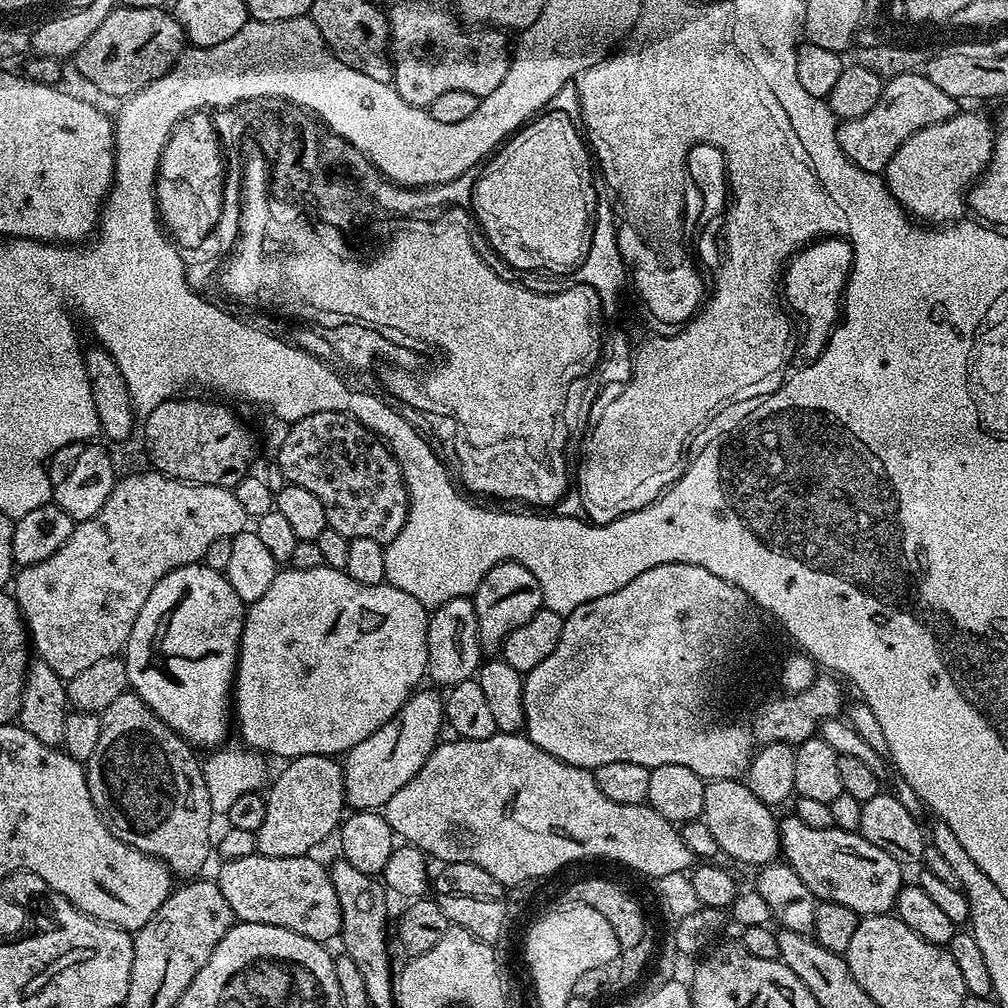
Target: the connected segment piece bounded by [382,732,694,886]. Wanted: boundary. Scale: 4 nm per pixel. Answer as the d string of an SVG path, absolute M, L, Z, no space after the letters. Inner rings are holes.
M497 732L495 736L481 740L451 739L437 743L422 770L418 770L418 774L414 774L414 778L410 778L382 810L393 833L403 843L421 848L433 861L473 864L505 886L526 879L546 878L551 872L587 856L617 860L649 878L688 872L693 867L694 857L686 848L686 842L682 842L677 825L662 818L662 814L649 808L647 803L610 802L610 798L598 790L596 777L589 769L546 754L546 750L534 746L527 735Z

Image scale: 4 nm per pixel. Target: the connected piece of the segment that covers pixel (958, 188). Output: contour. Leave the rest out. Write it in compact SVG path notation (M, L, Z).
M957 111L948 120L918 130L910 138L906 138L902 146L898 146L886 169L886 183L890 194L917 221L928 226L951 225L965 215L968 190L992 161L992 148L995 145L996 134L991 119L987 120L980 112Z

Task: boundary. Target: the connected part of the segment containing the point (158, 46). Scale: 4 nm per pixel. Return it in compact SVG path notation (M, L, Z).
M117 6L112 13L86 38L86 42L76 51L74 63L84 80L89 80L104 96L123 98L132 96L150 82L162 78L180 61L180 55L186 50L186 37L175 15L164 8L125 8Z

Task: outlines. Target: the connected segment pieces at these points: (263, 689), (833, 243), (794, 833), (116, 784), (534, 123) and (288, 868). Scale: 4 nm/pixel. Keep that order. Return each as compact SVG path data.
M288 566L277 571L274 582L270 582L270 590L262 594L253 604L247 605L244 613L244 629L240 635L240 656L236 660L236 678L234 681L234 724L240 727L240 736L249 749L261 754L295 758L298 756L330 756L339 757L347 754L362 738L370 738L378 726L390 722L399 708L408 701L408 697L421 687L427 666L427 624L429 609L418 598L406 594L406 590L398 590L387 582L374 586L362 586L354 582L347 572L339 568L321 566L314 570L298 570Z
M841 237L821 238L798 251L782 274L782 292L791 311L804 320L806 330L802 338L802 352L807 361L820 356L828 344L833 329L839 323L845 286L853 262L852 245Z
M788 814L780 820L780 851L783 859L810 886L817 901L838 902L838 906L850 906L861 918L866 916L886 916L895 909L896 899L906 883L905 869L886 850L878 850L874 842L866 842L859 832L847 832L841 828L813 830L806 826L796 815Z
M131 690L118 694L118 698L114 698L114 702L110 702L110 706L106 706L106 710L99 713L99 718L102 734L98 734L98 746L95 748L92 757L86 762L86 771L88 773L88 785L90 786L90 798L102 818L102 822L108 827L110 834L114 834L114 838L134 846L134 850L138 850L142 854L152 856L154 859L163 862L173 877L199 877L203 873L200 871L203 870L208 855L214 852L214 832L212 836L214 813L210 790L206 786L206 778L202 771L201 757L199 755L196 757L195 754L197 755L197 753L194 751L193 745L186 743L181 736L177 736L174 730L170 730L170 726L166 726L166 722L162 722L162 718L158 718L158 714L154 714L154 710L150 710L150 706L146 706L146 702L142 702L140 695Z
M545 111L508 137L480 168L480 188L476 188L476 212L496 240L499 255L507 260L507 269L516 276L552 278L560 272L572 272L584 252L594 252L592 219L596 216L596 188L592 185L594 160L577 121L564 112Z
M311 855L294 858L270 858L269 856L247 856L237 860L224 860L220 873L214 876L216 884L222 890L226 902L230 902L230 910L237 921L246 924L265 924L266 926L282 926L286 930L294 930L294 934L302 934L306 938L327 945L328 940L336 940L342 926L342 906L338 906L338 893L334 890L332 873Z

